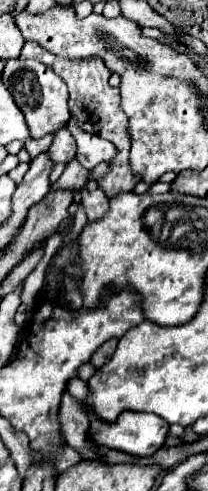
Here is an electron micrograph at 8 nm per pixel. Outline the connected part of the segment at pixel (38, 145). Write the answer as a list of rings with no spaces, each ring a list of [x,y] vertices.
[[[46,135],[46,137],[42,137],[42,139],[30,139],[28,143],[24,143],[24,147],[28,149],[30,157],[36,159],[40,153],[46,153],[46,151],[48,151],[50,143],[52,143],[52,135]]]

